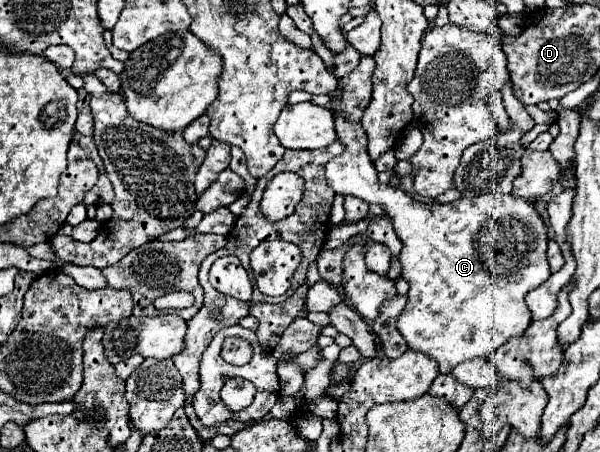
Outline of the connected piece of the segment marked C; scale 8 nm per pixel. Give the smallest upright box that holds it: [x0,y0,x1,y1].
[326,115,550,373]

